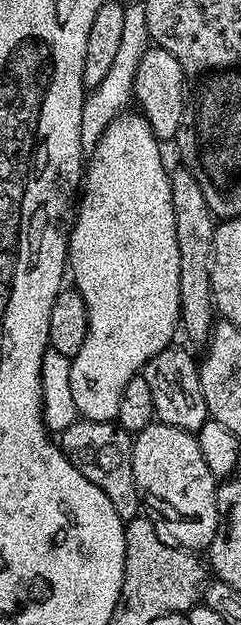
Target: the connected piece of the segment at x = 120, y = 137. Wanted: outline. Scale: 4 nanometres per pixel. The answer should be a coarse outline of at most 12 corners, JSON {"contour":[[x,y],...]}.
{"contour":[[142,113],[85,163],[69,389],[110,423],[179,322],[169,167]]}

